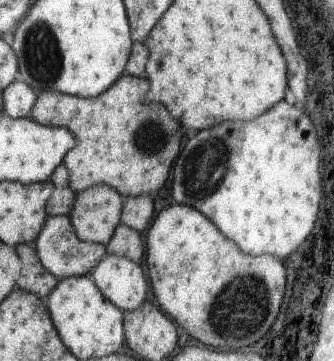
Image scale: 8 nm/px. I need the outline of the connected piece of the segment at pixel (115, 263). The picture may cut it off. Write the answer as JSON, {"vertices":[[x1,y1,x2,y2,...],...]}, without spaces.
{"vertices":[[107,253,87,276,101,294,122,311,137,310,147,300,147,276,141,265,130,258]]}

